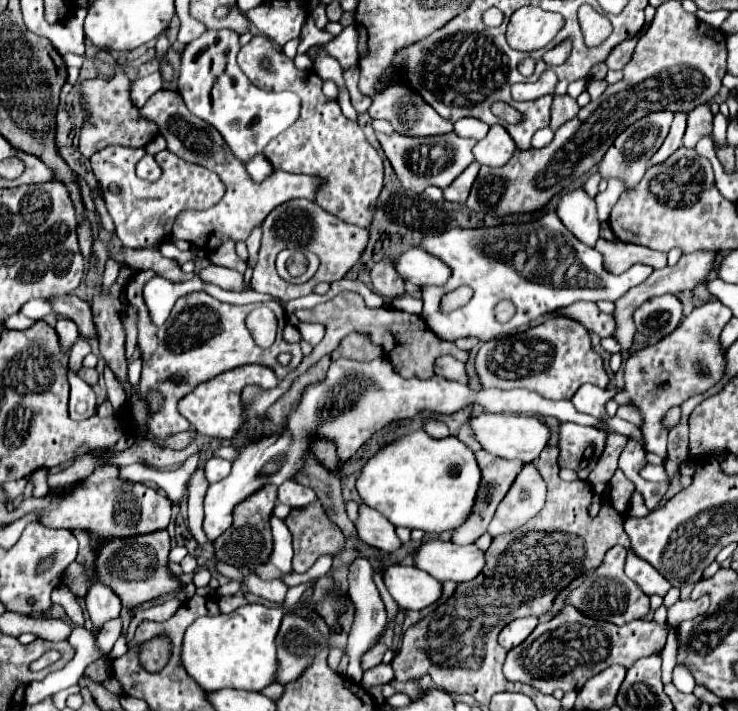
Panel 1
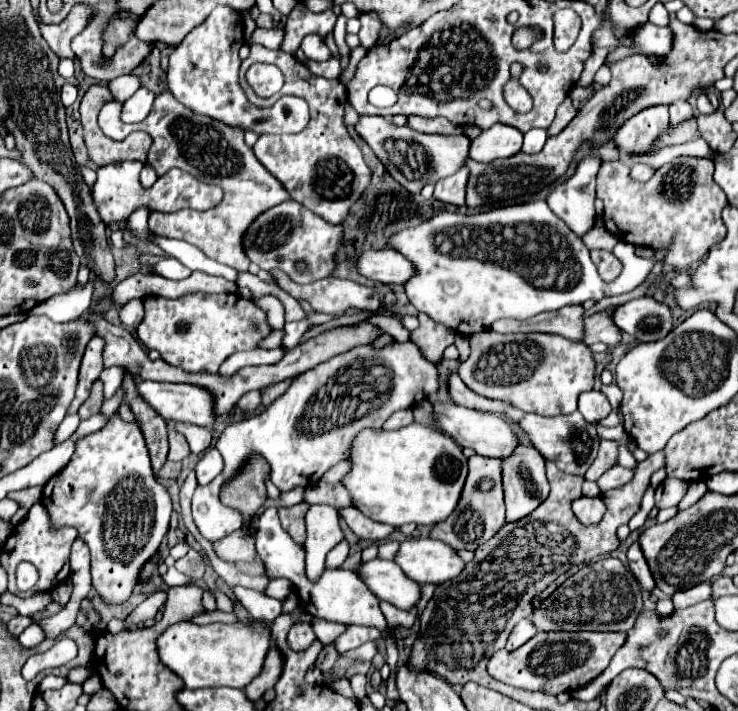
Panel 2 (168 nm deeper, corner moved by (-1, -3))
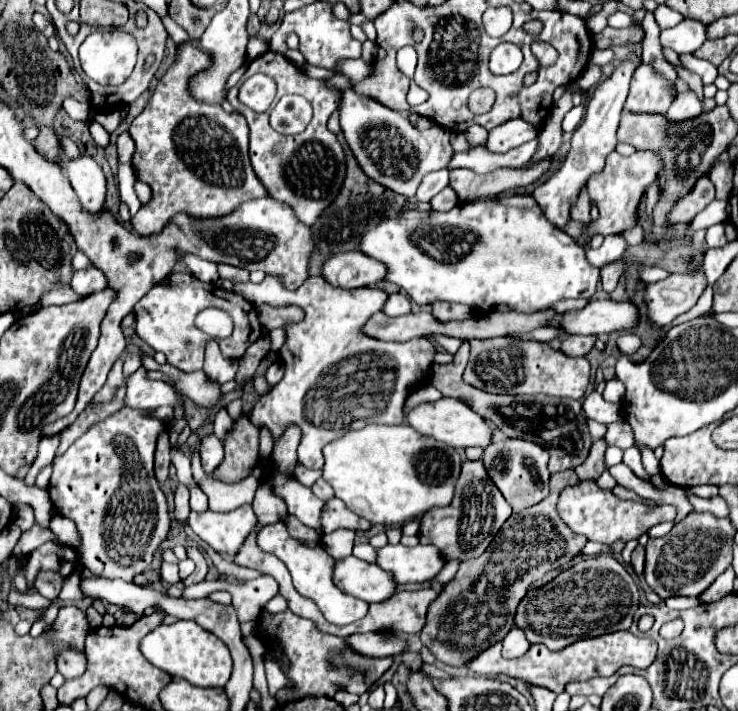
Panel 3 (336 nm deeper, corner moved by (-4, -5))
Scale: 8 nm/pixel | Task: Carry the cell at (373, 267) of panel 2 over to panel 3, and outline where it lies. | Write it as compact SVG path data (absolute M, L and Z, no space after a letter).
M345 251L331 255L321 265L321 277L333 287L367 287L383 281L385 267L383 263L377 263L367 255L361 255L361 251Z

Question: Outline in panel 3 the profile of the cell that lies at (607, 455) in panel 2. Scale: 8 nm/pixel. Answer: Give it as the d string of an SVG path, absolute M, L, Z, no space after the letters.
M593 441L591 451L587 455L587 459L575 467L575 473L579 475L579 479L597 479L607 467L605 467L605 441Z

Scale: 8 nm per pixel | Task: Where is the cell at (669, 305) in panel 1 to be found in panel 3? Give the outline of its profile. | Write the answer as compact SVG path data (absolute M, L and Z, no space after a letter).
M591 299L583 309L557 313L547 327L563 329L569 335L601 335L631 329L637 325L637 307L611 299Z

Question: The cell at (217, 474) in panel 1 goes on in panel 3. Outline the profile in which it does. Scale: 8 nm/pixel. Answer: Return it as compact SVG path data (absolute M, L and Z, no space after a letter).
M205 435L201 439L201 447L199 447L199 453L201 453L201 463L203 463L203 471L205 473L213 473L215 467L221 463L223 459L223 443L217 439L217 435Z

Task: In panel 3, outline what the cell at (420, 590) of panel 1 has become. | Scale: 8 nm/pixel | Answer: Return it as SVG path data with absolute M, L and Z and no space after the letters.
M353 555L335 561L333 583L365 603L379 603L395 593L395 583L377 567L377 563L367 563Z

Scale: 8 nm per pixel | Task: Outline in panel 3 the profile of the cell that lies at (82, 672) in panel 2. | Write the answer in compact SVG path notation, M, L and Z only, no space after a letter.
M65 649L63 653L57 655L57 669L59 673L63 673L65 679L73 679L77 675L83 675L85 671L85 655L77 649Z

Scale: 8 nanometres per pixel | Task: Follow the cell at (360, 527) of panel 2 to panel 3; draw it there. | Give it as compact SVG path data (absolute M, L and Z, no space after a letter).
M329 499L321 513L321 531L333 533L335 529L361 529L367 531L371 525L349 511L339 499Z

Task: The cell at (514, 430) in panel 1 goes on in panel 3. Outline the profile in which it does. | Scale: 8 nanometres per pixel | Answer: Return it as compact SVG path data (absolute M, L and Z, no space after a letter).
M441 397L439 401L433 401L433 403L419 403L409 413L405 413L405 423L415 431L419 431L421 435L429 435L455 449L467 449L467 447L485 449L491 443L491 429L485 423L485 419L481 419L465 403L453 397Z

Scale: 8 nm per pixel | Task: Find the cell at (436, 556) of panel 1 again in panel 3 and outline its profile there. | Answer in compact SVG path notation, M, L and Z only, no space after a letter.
M387 543L377 551L377 565L389 571L397 585L431 581L445 565L441 553L433 545L405 547L401 543Z

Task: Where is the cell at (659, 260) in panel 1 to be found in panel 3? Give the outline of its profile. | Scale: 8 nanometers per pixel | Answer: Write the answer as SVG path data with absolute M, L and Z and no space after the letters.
M609 263L609 265L605 265L603 269L601 269L601 289L605 291L605 293L611 293L615 287L617 287L617 283L619 283L619 277L623 275L623 265L621 263Z

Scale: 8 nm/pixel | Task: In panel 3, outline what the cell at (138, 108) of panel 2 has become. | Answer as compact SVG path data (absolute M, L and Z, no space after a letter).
M103 111L103 113L97 113L95 119L97 119L109 133L117 131L119 125L121 125L121 121L119 121L119 113L117 113L117 111Z

